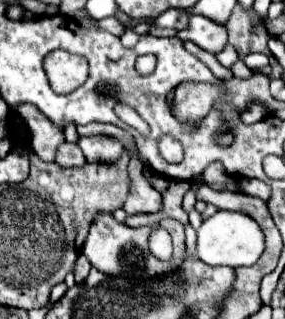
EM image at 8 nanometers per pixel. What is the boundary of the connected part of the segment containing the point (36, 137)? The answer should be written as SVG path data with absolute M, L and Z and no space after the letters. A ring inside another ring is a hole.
M31 105L17 107L17 113L23 117L31 131L31 145L35 155L39 155L39 159L43 161L55 161L59 145L65 143L63 131L59 131L51 121L41 117L41 113Z

